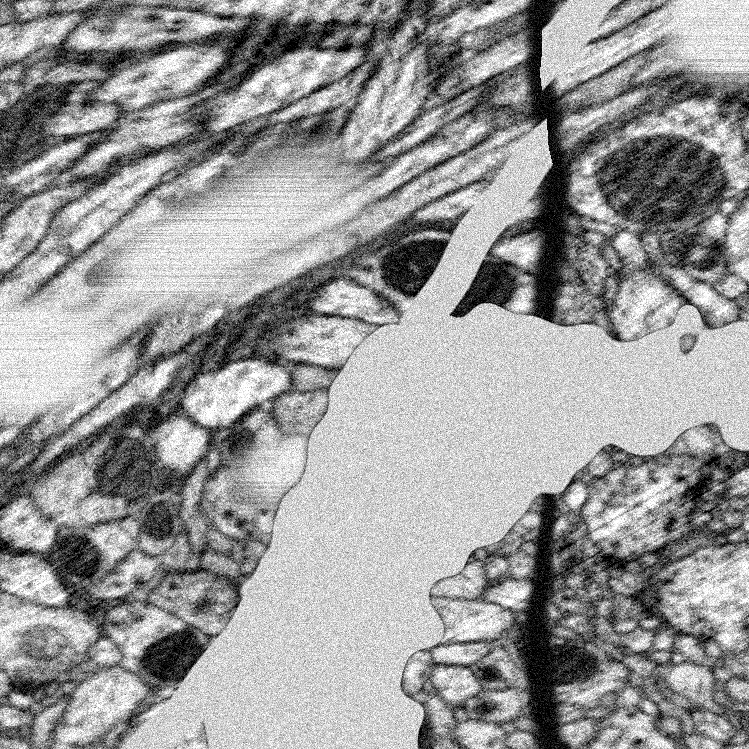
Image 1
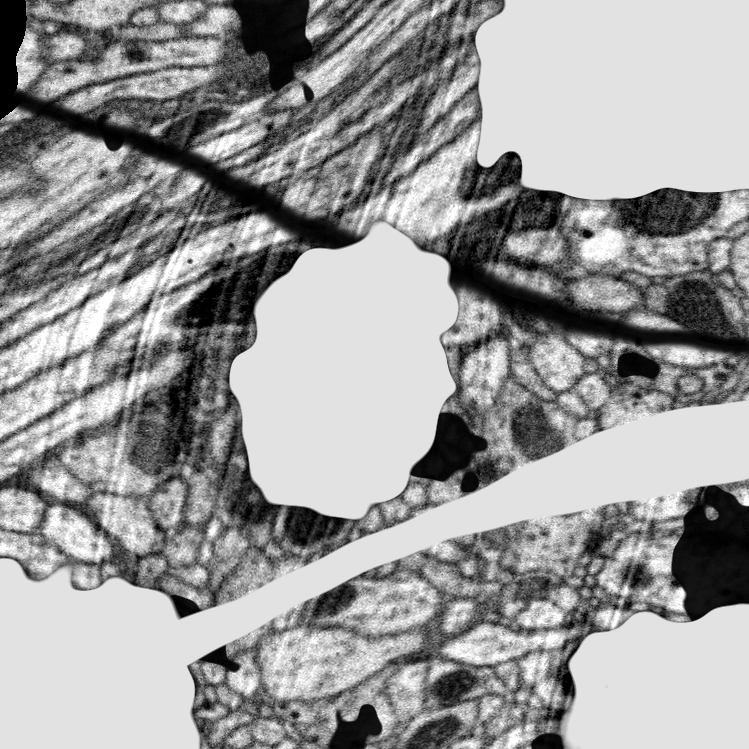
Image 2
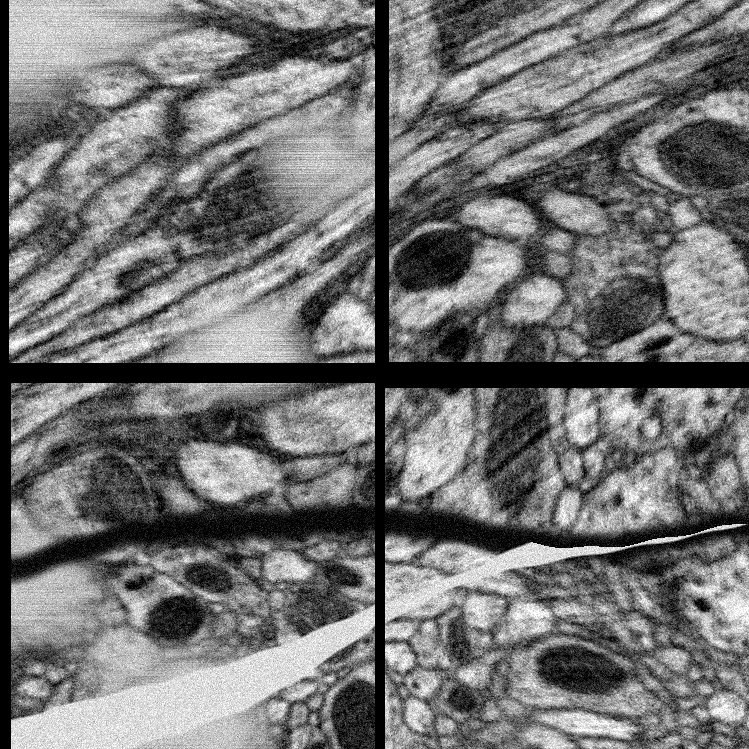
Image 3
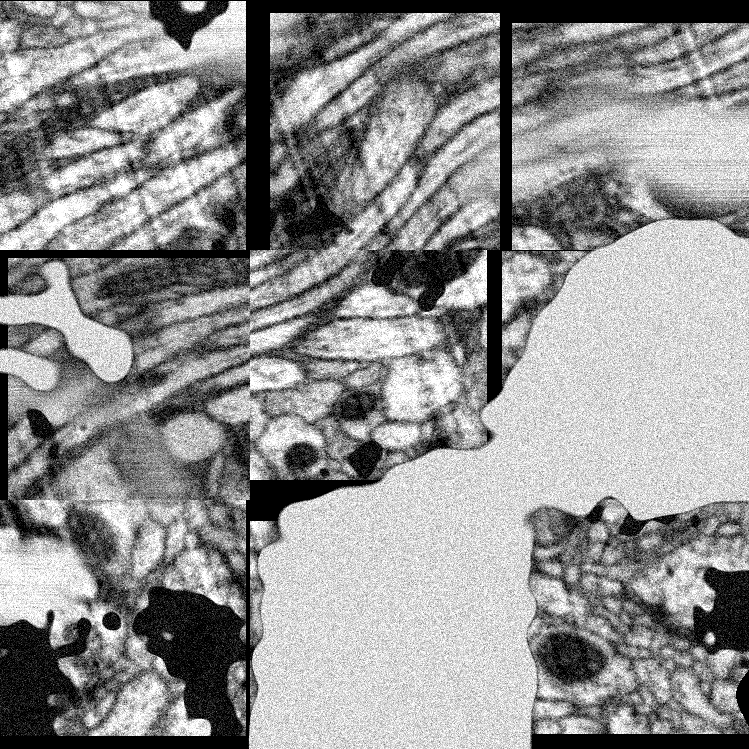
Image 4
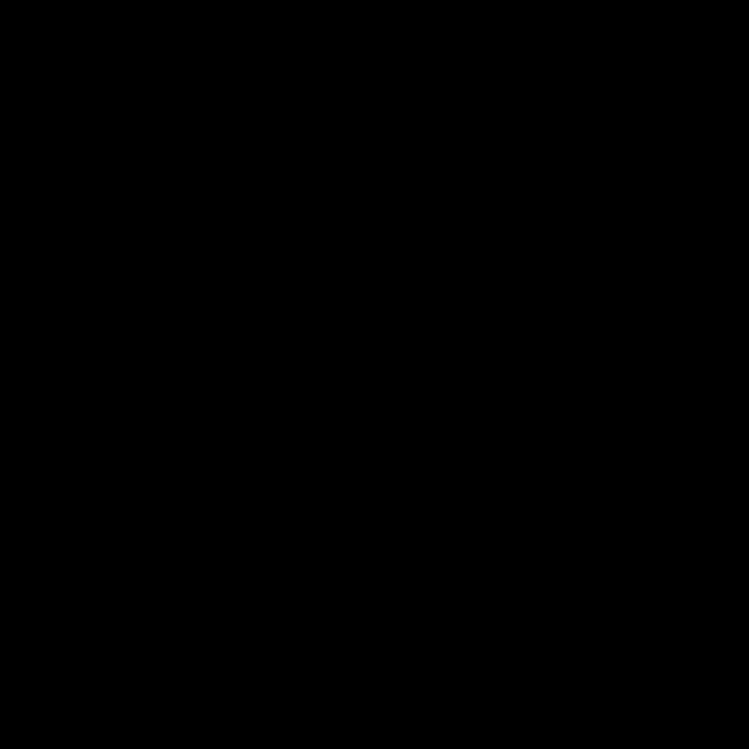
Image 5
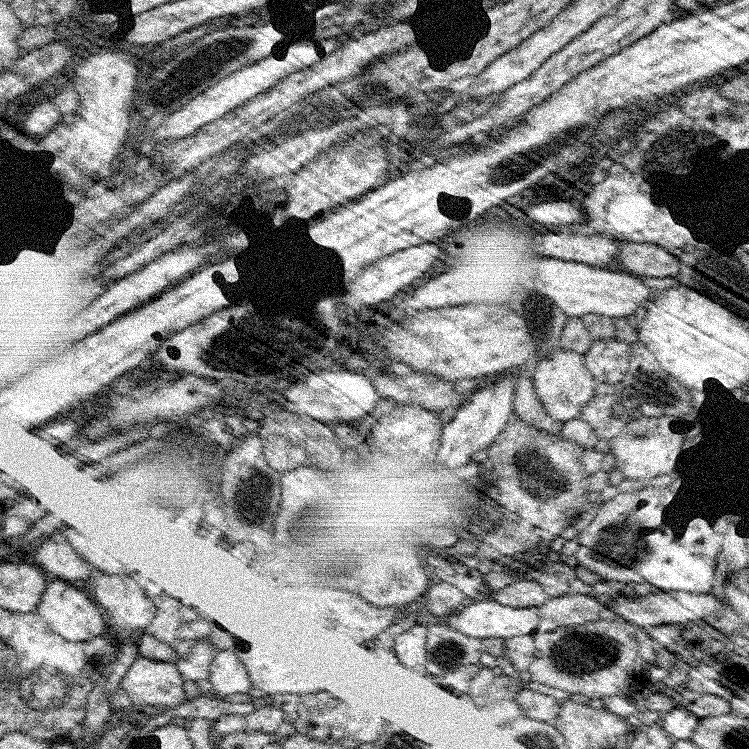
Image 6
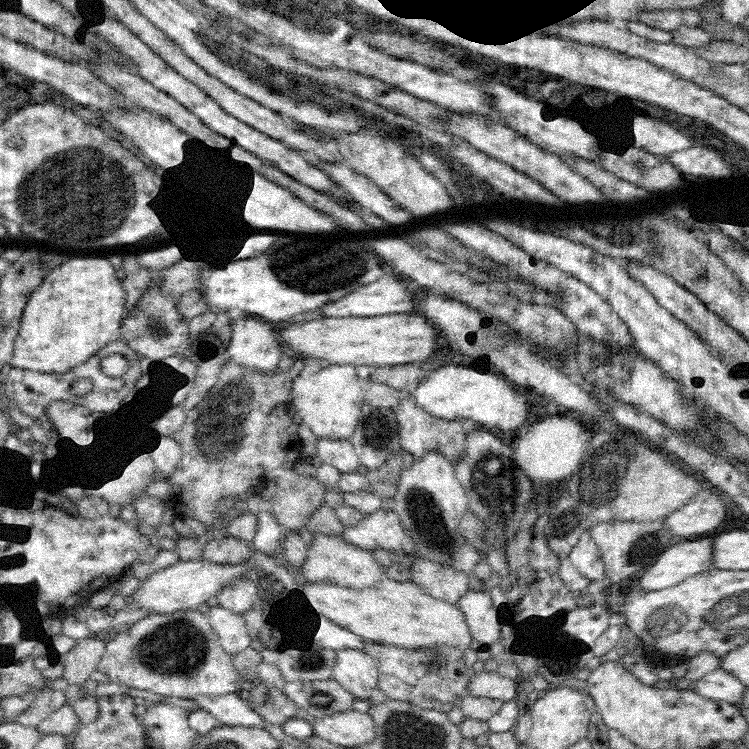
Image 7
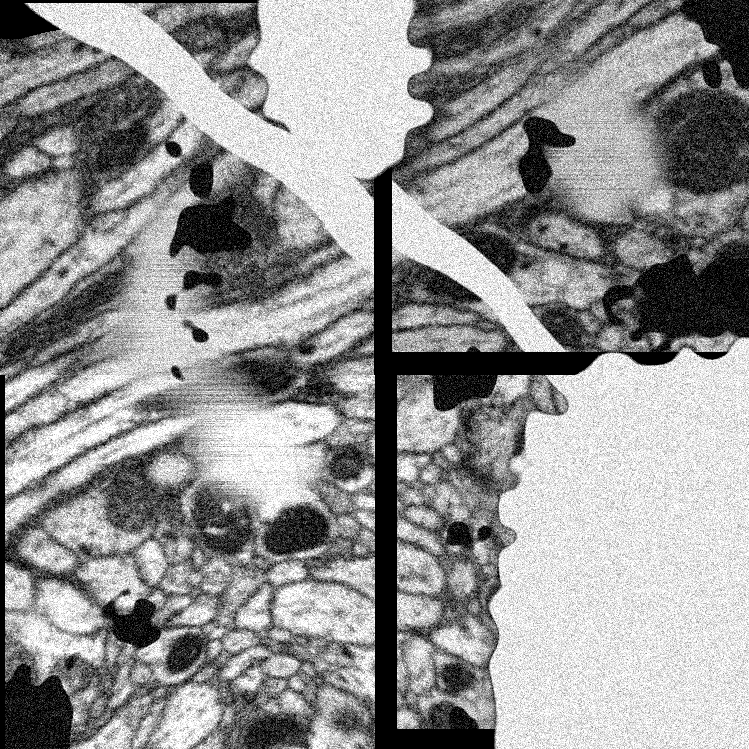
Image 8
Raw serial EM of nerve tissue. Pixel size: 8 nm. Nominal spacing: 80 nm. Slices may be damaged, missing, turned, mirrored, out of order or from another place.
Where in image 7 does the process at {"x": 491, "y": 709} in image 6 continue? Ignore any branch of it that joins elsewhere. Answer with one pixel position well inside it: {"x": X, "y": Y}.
{"x": 230, "y": 710}

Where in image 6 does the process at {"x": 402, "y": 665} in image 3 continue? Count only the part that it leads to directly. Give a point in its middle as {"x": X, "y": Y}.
{"x": 410, "y": 648}

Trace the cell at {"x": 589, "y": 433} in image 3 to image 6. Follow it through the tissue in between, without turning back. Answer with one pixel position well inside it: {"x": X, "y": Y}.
{"x": 560, "y": 377}

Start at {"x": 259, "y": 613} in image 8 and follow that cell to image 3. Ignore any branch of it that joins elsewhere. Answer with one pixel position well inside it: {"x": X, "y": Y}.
{"x": 286, "y": 566}

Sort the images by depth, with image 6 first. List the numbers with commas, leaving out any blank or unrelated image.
6, 2, 8, 7, 4, 1, 3

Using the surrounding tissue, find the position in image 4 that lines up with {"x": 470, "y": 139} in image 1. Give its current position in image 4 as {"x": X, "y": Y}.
{"x": 487, "y": 142}

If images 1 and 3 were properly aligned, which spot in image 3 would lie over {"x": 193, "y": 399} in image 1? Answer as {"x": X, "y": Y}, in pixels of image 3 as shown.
{"x": 197, "y": 466}

